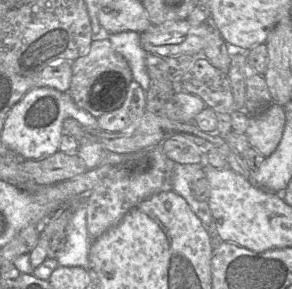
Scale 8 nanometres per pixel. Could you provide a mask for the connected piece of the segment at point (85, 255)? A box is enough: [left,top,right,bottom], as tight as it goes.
[56,204,91,268]

